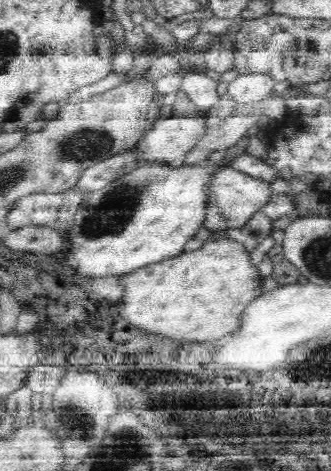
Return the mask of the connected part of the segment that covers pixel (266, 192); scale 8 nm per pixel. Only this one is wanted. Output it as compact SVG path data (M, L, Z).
M236 168L220 172L212 180L212 183L214 183L214 186L212 186L212 196L210 196L207 207L208 218L206 218L206 224L203 227L214 234L244 226L254 214L262 211L274 196L272 184L266 179L254 177L254 175Z

